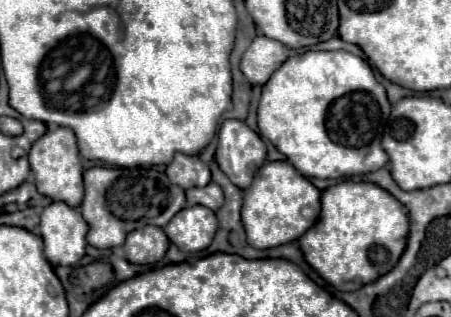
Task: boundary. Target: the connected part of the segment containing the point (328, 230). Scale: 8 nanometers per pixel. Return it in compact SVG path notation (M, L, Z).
M345 180L335 186L329 186L321 194L321 216L319 220L303 234L303 254L305 260L325 278L331 286L337 290L359 290L363 284L373 282L375 278L387 274L397 260L401 258L409 234L409 222L407 212L403 204L387 194L381 186L375 186L373 182L353 182Z

